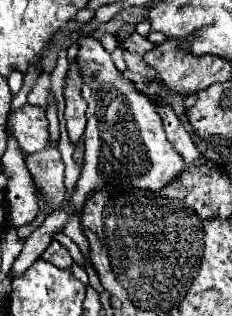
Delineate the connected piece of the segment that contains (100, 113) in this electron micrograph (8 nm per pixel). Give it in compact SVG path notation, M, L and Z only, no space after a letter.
M94 37L78 39L78 63L82 67L82 97L88 103L86 133L84 133L84 165L76 191L70 197L70 209L78 215L90 193L110 185L132 185L138 189L158 191L178 177L186 165L166 139L164 125L156 107L148 97L138 93L132 81L126 81L116 71L110 53Z

